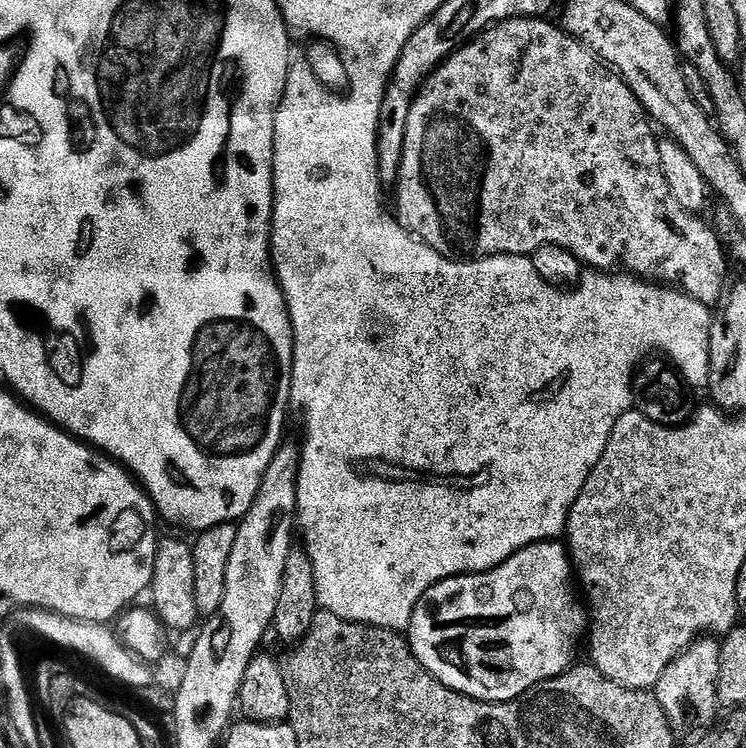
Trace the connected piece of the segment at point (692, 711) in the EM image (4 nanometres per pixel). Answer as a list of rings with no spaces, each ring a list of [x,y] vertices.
[[[716,638],[695,640],[686,651],[670,662],[670,666],[666,666],[666,670],[662,670],[662,678],[658,678],[654,695],[673,725],[680,726],[687,720],[715,718],[718,709],[716,687],[720,673],[720,646],[721,641]]]

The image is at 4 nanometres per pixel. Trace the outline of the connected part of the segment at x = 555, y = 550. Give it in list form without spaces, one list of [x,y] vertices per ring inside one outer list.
[[[543,540],[540,544],[531,544],[522,550],[518,550],[506,562],[502,562],[498,567],[490,569],[488,572],[473,572],[467,576],[451,576],[441,584],[435,584],[418,602],[414,610],[412,620],[406,629],[406,639],[412,648],[412,655],[418,658],[422,667],[430,673],[442,686],[446,686],[455,692],[466,694],[475,700],[485,700],[491,704],[501,704],[507,700],[513,700],[522,695],[526,690],[530,690],[535,684],[540,684],[543,680],[554,678],[558,674],[568,671],[573,667],[572,655],[576,652],[576,643],[581,643],[582,633],[589,627],[590,620],[585,609],[576,605],[576,600],[572,597],[572,592],[568,589],[568,583],[574,580],[574,565],[572,557],[568,555],[567,547],[556,540]]]

